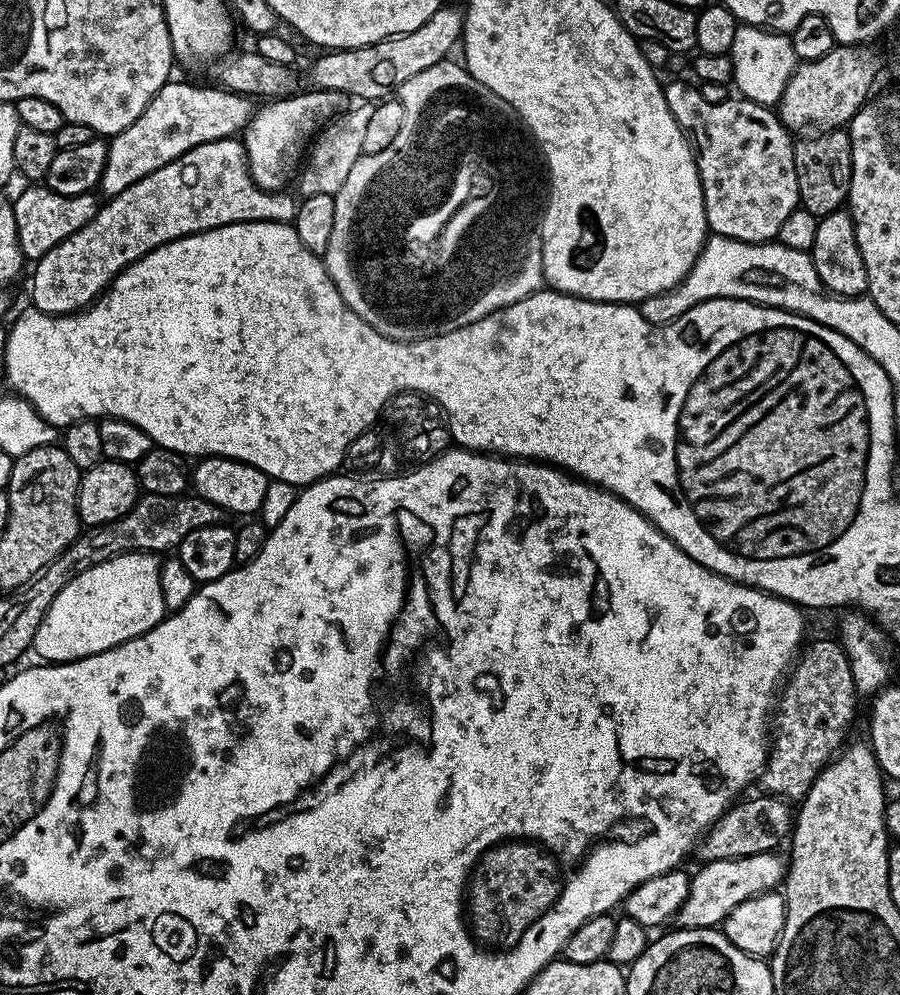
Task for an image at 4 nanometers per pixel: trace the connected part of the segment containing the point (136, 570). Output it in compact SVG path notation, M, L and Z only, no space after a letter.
M124 552L121 556L90 566L82 574L66 582L54 602L50 602L50 610L46 610L32 639L31 651L37 652L41 661L64 664L68 660L81 660L94 654L102 654L130 638L146 634L154 626L158 626L166 615L162 602L162 586L158 586L160 566L161 561L146 552Z

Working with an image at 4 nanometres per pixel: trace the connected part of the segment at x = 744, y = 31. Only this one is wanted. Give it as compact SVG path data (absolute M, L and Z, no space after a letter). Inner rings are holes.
M740 26L734 34L734 46L730 55L734 66L732 79L735 91L737 88L740 91L737 93L743 99L753 100L756 104L779 105L786 90L786 82L790 82L798 63L791 35L759 26Z

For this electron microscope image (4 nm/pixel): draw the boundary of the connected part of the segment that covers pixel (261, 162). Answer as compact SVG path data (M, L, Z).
M309 90L301 96L289 94L272 98L255 109L254 115L242 132L242 143L248 155L248 169L254 182L267 192L287 189L288 183L297 179L302 168L300 155L304 147L313 143L314 137L333 117L341 114L350 104L343 92Z

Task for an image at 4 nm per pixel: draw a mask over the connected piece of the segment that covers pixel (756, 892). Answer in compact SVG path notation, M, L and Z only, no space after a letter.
M763 852L746 858L726 858L715 860L709 864L701 863L700 869L688 881L688 901L681 906L674 920L680 928L716 928L723 925L724 919L734 910L734 906L742 906L750 898L760 896L764 892L779 889L784 882L786 871L785 857L780 857L776 852Z

